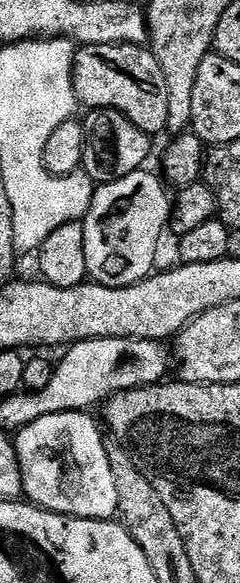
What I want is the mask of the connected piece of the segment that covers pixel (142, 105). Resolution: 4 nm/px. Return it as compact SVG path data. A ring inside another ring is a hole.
M85 45L76 48L75 65L71 68L75 99L88 110L116 109L141 131L158 135L167 129L169 95L161 63L143 45Z

